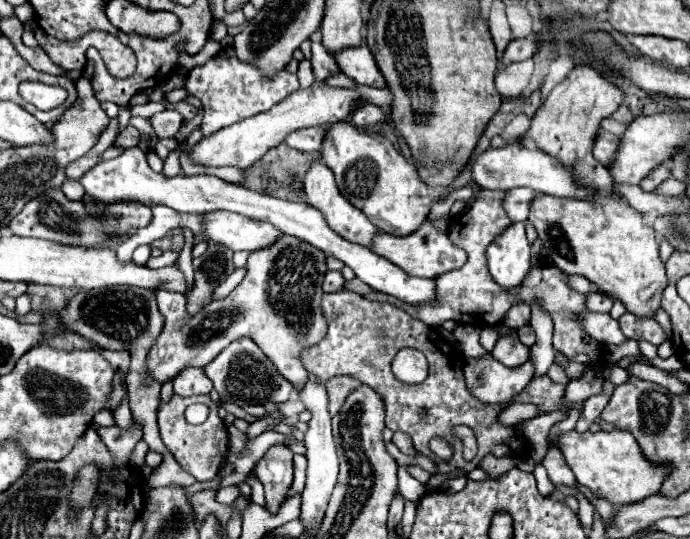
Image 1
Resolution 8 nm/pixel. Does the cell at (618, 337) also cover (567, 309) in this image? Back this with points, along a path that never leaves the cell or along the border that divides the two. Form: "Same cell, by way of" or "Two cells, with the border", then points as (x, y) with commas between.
Two cells, with the border (587, 309), (578, 314), (578, 324), (580, 324), (580, 328), (590, 338), (594, 338), (594, 340), (597, 340), (604, 346)

